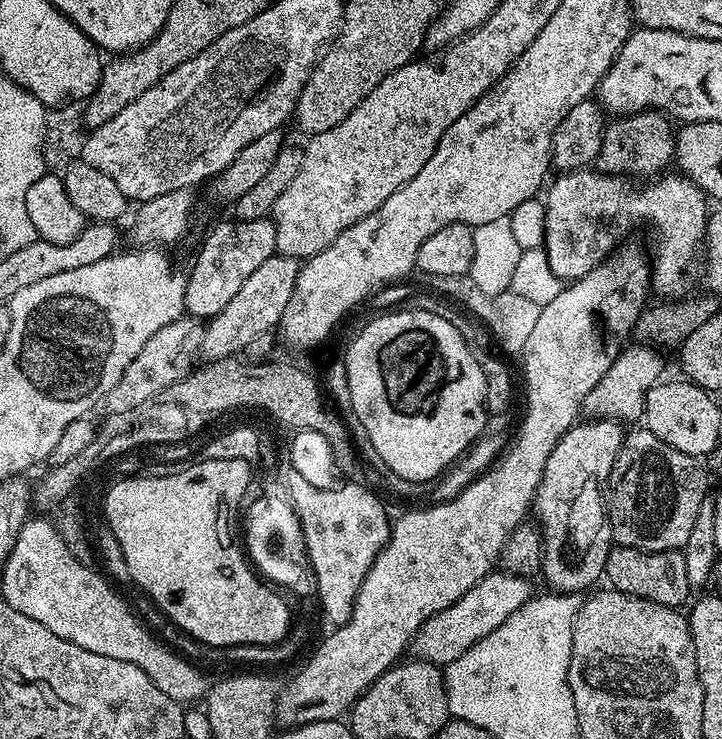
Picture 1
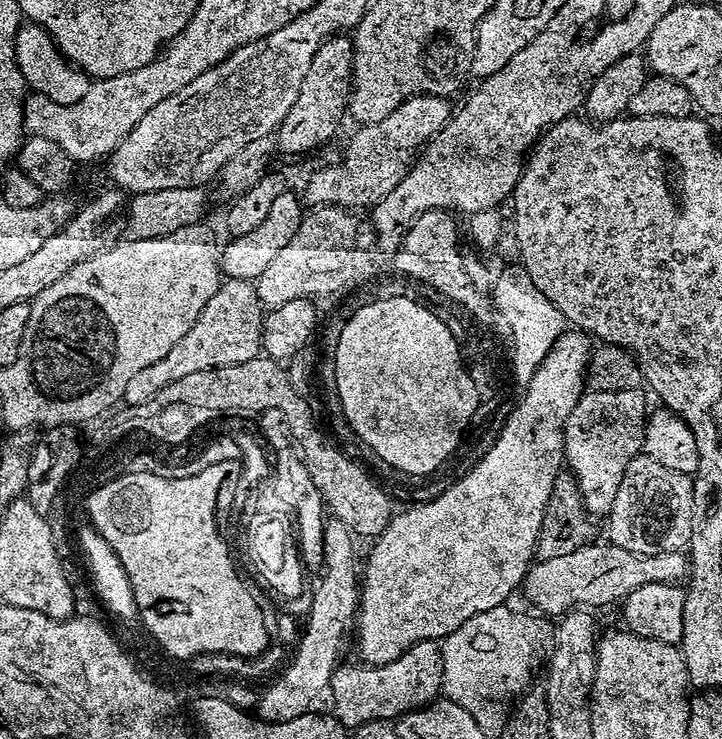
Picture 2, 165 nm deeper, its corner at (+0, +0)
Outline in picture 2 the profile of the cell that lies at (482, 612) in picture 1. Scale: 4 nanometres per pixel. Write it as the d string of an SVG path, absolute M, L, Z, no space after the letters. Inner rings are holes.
M611 542L600 543L587 544L561 557L535 561L529 567L524 576L522 593L536 606L537 613L558 618L577 608L617 603L648 582L679 583L689 575L689 557L683 551L646 555L625 550Z

